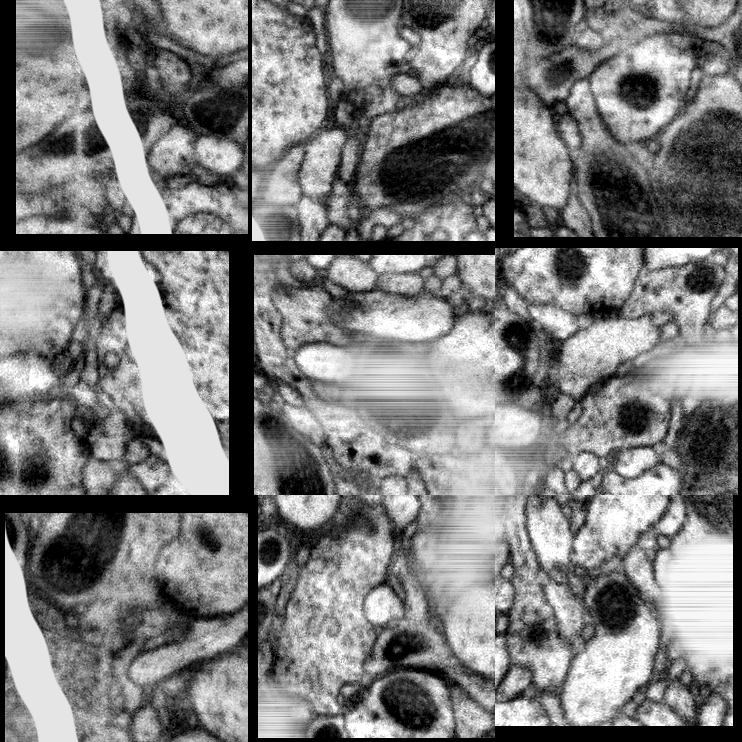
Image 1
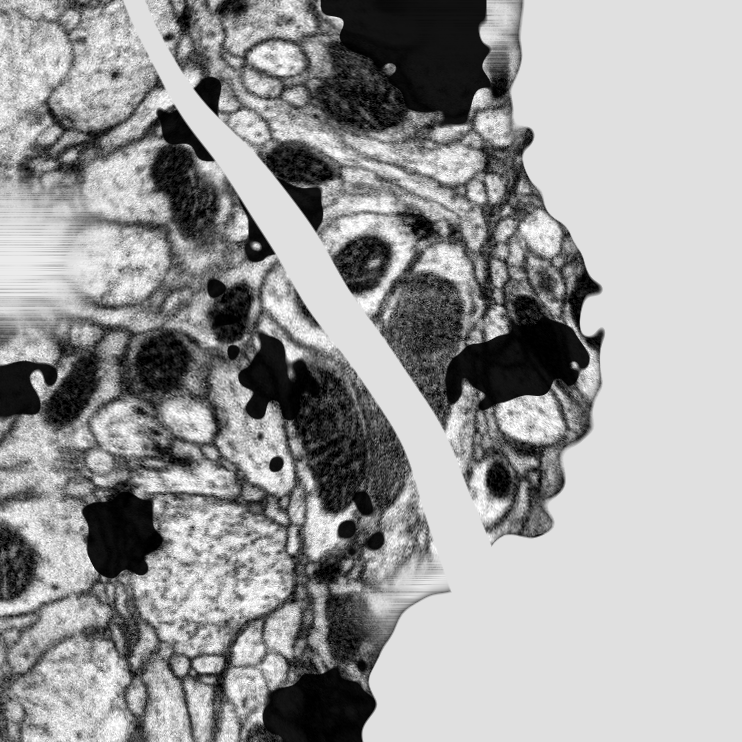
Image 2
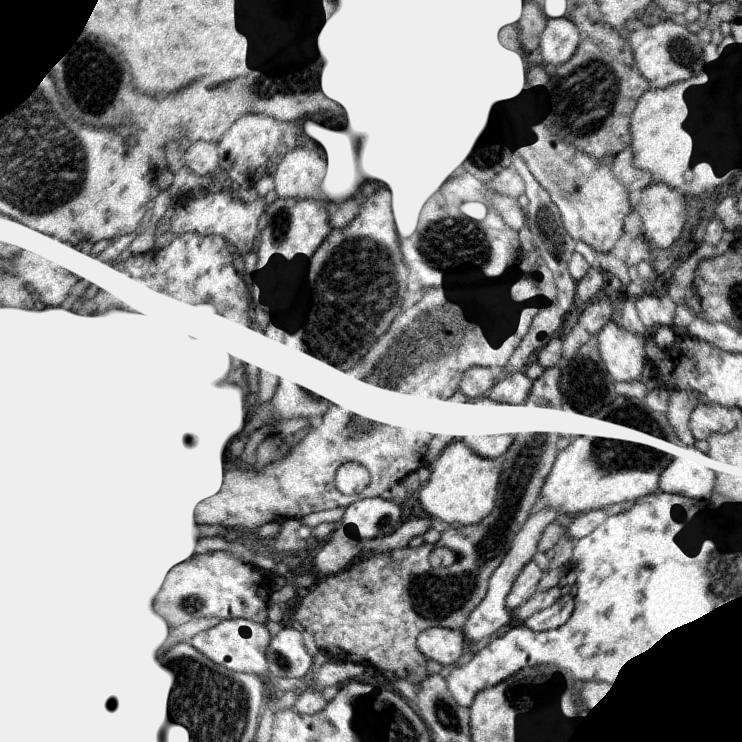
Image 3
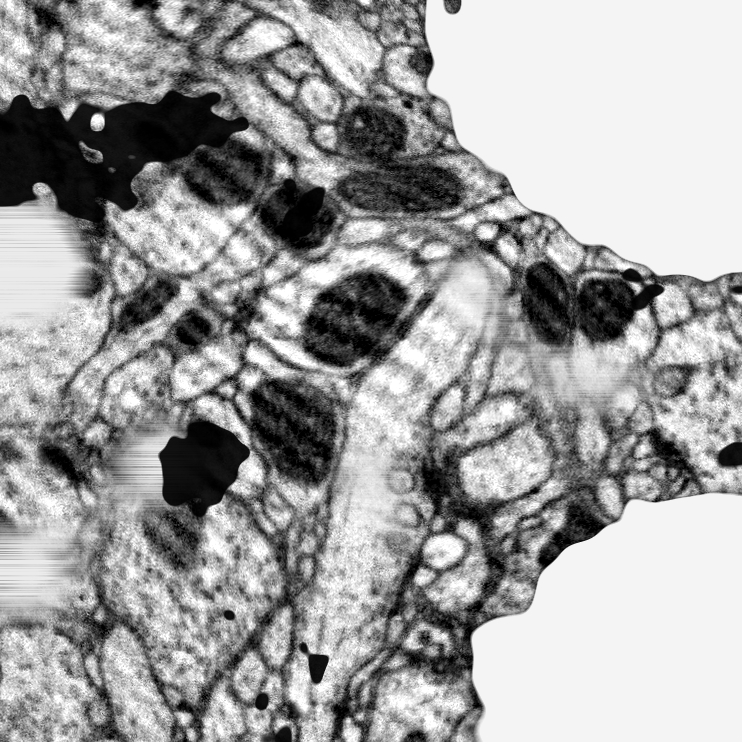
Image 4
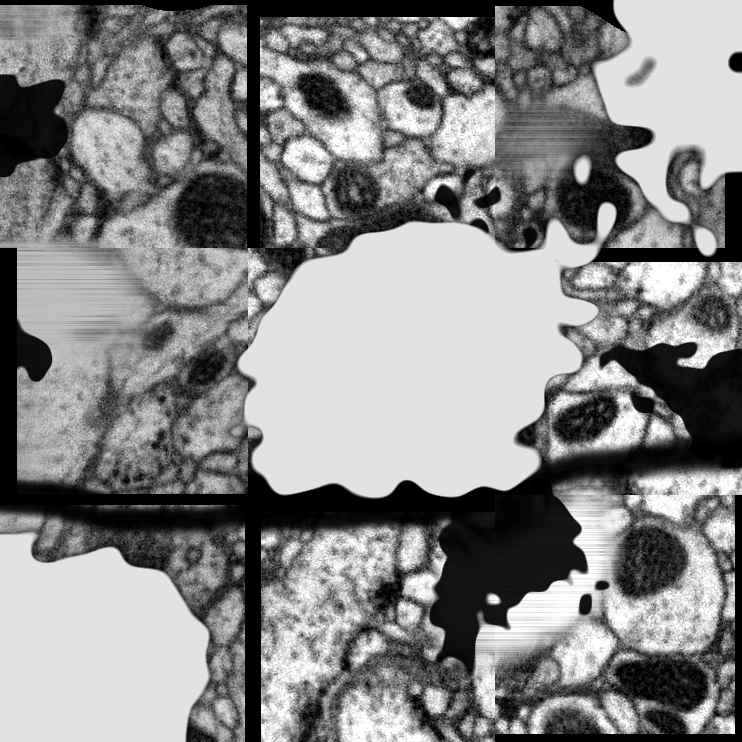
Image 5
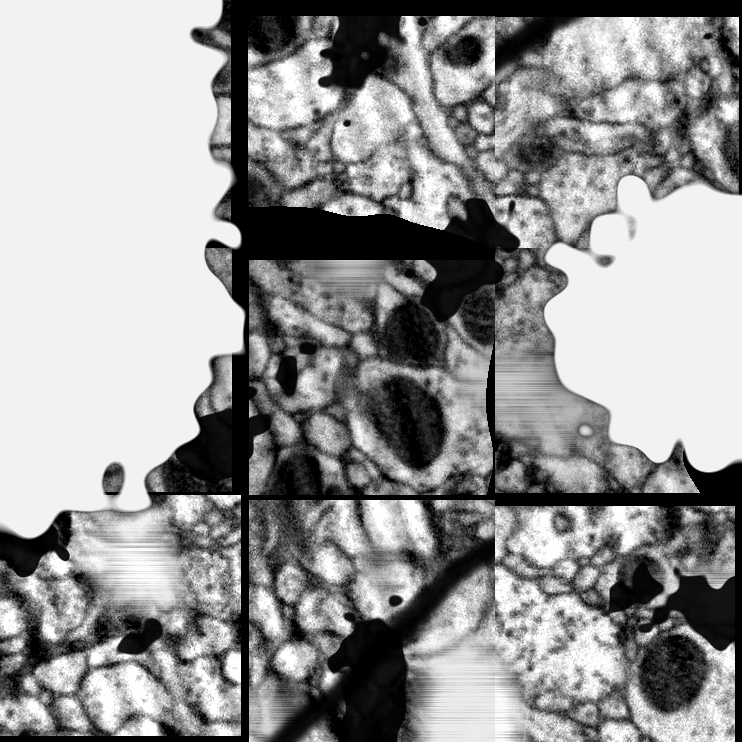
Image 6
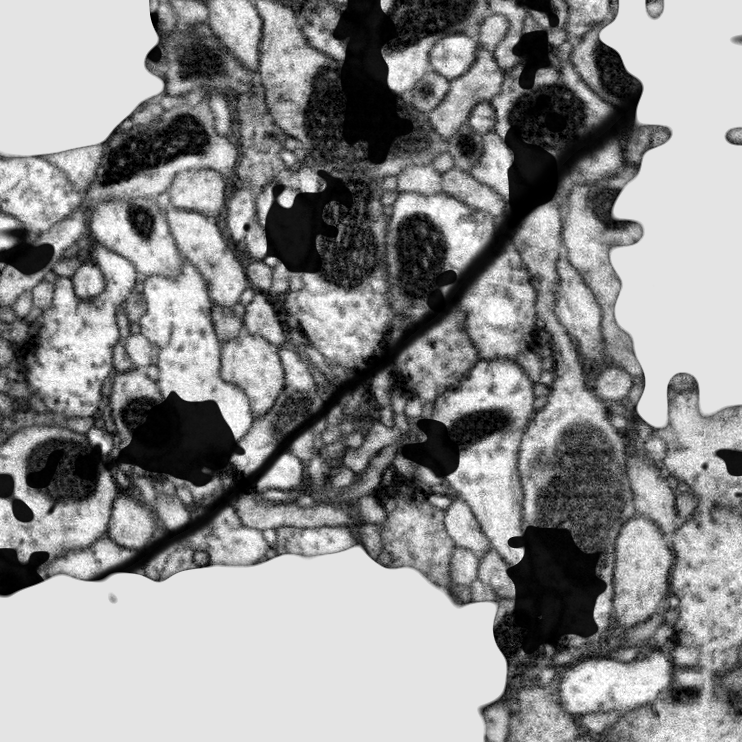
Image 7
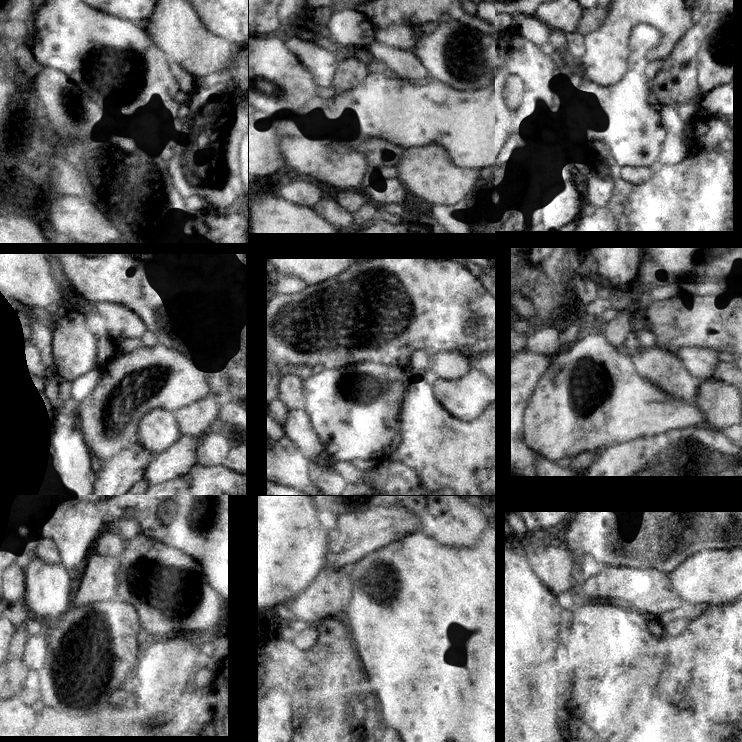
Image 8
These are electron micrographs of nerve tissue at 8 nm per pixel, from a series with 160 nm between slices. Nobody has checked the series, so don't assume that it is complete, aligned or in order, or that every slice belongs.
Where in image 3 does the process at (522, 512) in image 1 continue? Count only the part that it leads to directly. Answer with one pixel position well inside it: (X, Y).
(366, 615)

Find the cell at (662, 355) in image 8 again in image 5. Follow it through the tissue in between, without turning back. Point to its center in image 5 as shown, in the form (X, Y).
(224, 620)

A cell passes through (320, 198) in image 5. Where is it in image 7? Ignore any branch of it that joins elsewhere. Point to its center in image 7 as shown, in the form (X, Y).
(479, 84)

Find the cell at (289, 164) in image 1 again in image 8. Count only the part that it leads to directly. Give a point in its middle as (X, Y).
(723, 403)

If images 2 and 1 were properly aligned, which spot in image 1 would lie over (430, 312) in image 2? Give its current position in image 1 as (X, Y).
(713, 147)

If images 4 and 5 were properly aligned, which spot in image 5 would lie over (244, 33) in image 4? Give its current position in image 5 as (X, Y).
(224, 86)

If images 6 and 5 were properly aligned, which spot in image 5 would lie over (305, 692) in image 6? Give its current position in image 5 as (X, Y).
(301, 101)

